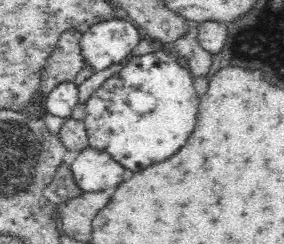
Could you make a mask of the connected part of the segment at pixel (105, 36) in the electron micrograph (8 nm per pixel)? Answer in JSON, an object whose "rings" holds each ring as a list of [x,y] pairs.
{"rings":[[[115,18],[91,25],[81,33],[80,47],[87,64],[95,72],[113,63],[124,62],[145,37],[131,20]]]}

